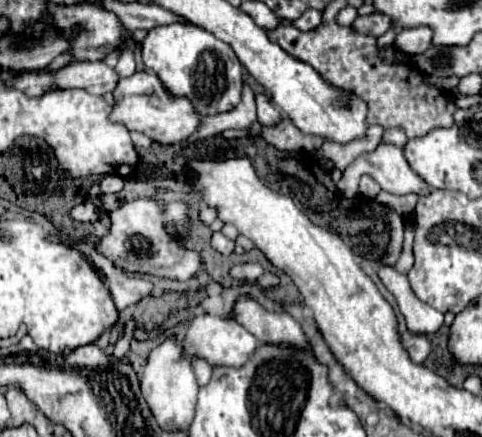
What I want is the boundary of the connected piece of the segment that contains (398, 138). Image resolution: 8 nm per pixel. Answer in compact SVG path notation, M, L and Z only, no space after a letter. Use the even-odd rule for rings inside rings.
M388 128L386 132L384 132L384 136L382 136L382 142L384 144L394 144L394 146L398 146L398 148L402 148L402 146L406 146L406 134L402 132L402 128Z

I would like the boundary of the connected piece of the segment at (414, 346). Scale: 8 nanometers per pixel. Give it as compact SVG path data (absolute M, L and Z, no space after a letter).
M420 334L404 336L402 338L402 346L406 348L406 352L408 352L408 356L410 356L410 360L414 364L422 364L424 358L430 354L430 342Z

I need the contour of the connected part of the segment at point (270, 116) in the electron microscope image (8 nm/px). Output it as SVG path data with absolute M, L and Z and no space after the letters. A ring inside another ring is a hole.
M264 94L256 96L256 104L258 104L258 122L264 126L274 126L282 120L280 110L274 106L274 102L270 102Z

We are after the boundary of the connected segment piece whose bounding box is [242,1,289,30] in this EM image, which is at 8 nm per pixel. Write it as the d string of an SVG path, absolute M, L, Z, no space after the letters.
M247 1L242 2L242 10L252 16L254 22L268 30L274 30L280 25L287 25L289 22L269 22L269 19L266 19L266 4L260 1Z

